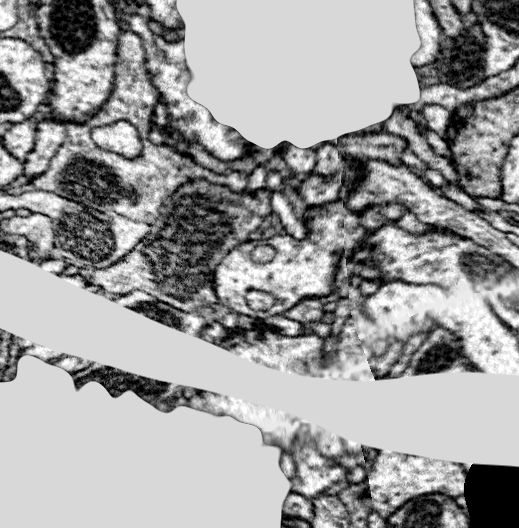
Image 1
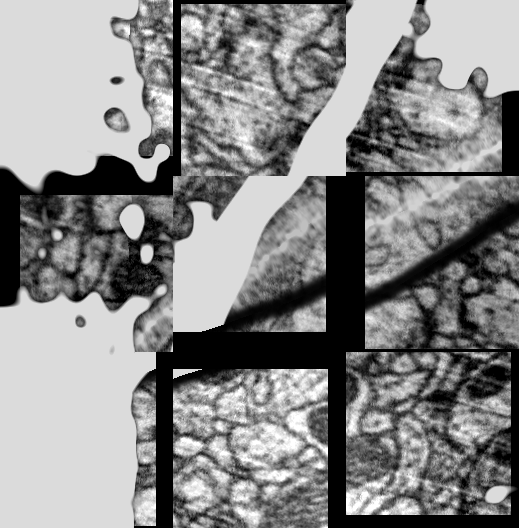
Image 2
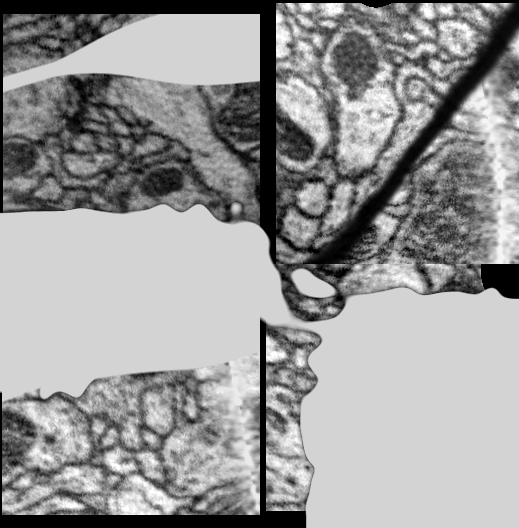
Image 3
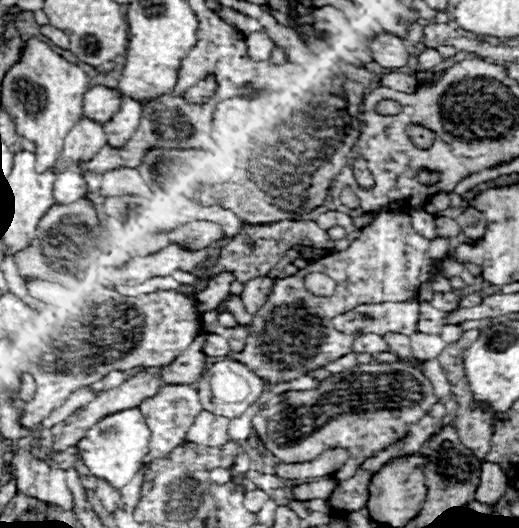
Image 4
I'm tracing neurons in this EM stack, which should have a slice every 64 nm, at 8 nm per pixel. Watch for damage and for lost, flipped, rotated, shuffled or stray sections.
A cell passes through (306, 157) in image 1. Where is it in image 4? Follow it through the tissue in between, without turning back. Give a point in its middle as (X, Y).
(390, 50)

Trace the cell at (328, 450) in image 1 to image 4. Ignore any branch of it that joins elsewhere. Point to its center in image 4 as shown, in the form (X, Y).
(448, 302)

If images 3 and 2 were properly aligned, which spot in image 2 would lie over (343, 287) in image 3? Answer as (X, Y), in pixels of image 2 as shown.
(407, 112)

